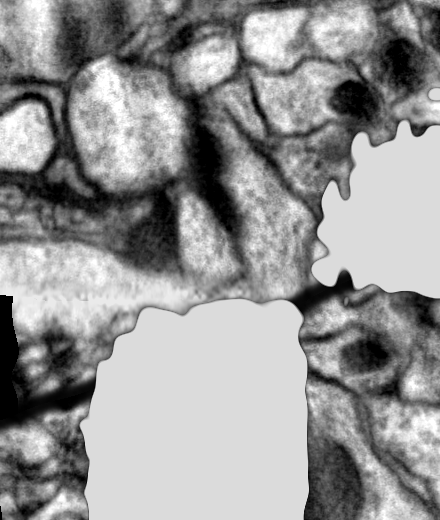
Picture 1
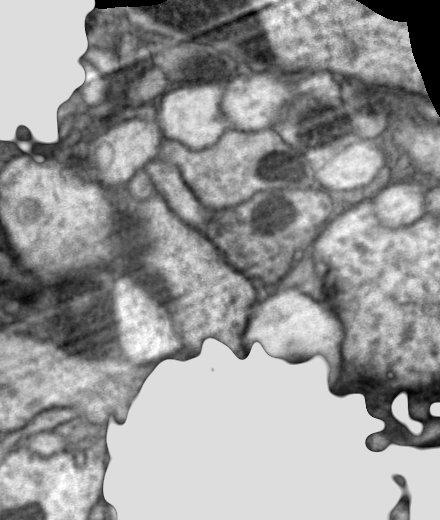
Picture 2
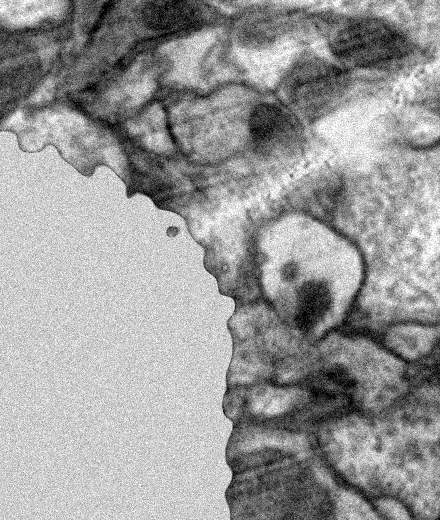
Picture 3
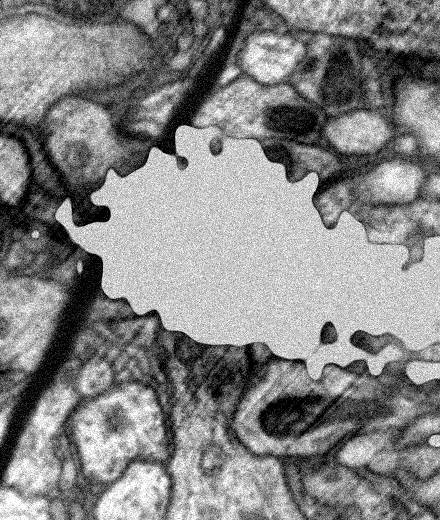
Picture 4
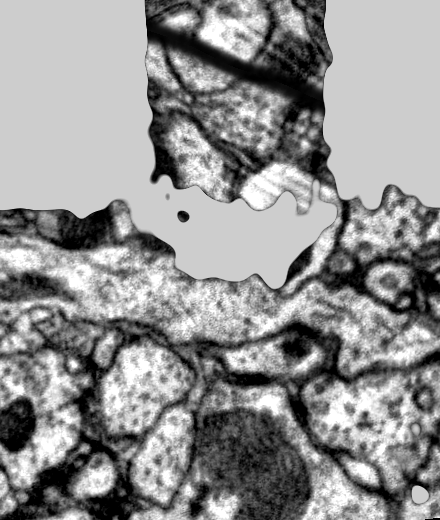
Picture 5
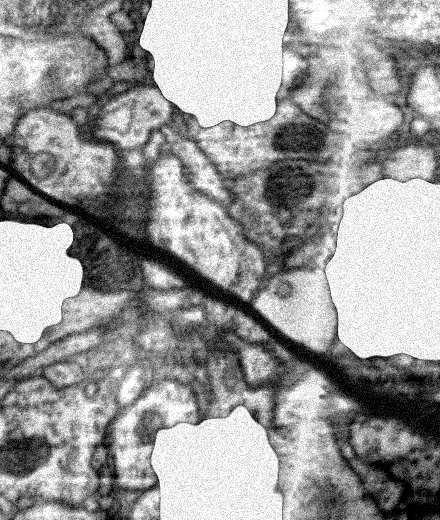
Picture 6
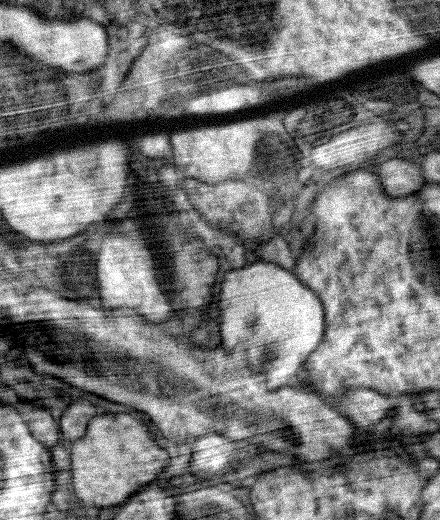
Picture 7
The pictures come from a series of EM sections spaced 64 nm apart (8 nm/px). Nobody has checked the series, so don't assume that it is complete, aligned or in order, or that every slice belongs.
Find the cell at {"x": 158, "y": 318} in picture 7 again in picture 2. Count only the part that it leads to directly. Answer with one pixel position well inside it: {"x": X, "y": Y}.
{"x": 146, "y": 333}

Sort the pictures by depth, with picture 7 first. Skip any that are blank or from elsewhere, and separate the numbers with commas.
7, 3, 5, 1, 2, 6, 4

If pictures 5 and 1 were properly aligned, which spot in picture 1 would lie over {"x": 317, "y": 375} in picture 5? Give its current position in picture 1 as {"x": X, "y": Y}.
{"x": 377, "y": 386}

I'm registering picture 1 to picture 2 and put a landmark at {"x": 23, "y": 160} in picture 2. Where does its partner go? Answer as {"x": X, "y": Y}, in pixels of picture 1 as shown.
{"x": 96, "y": 64}

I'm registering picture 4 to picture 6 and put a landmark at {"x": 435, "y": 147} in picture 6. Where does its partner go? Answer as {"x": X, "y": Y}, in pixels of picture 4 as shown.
{"x": 425, "y": 163}

